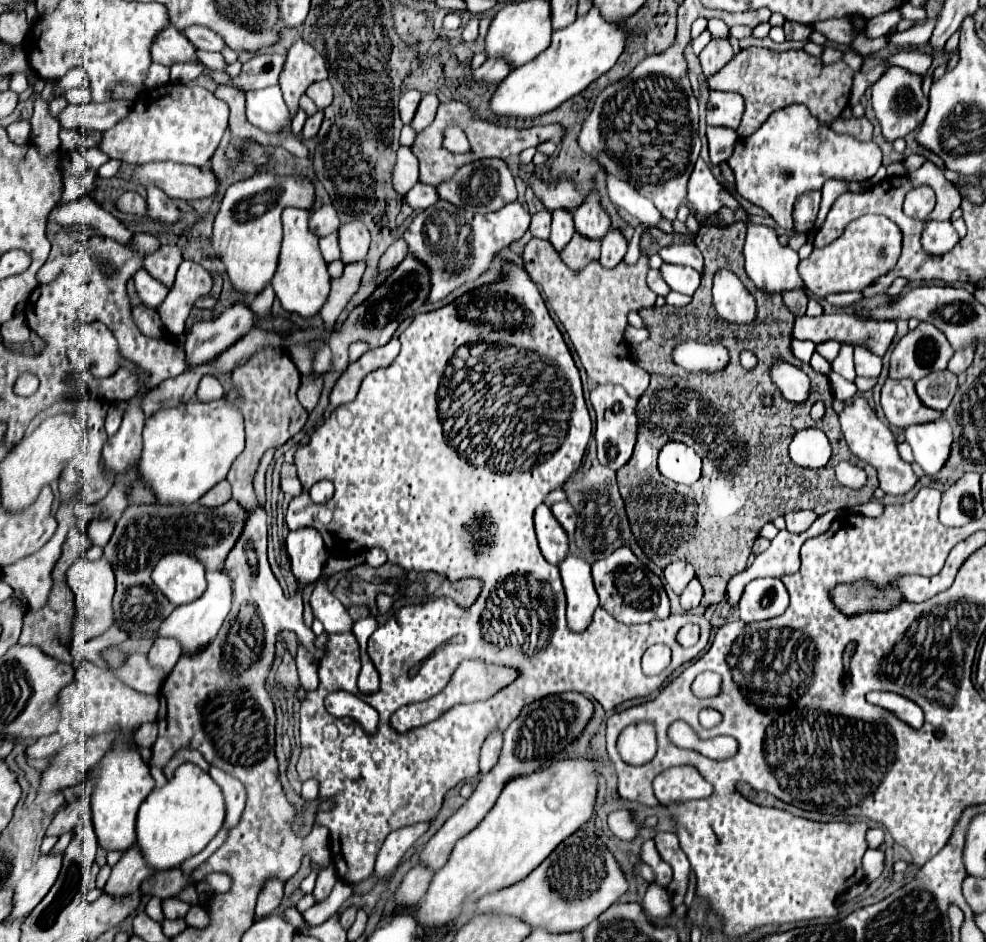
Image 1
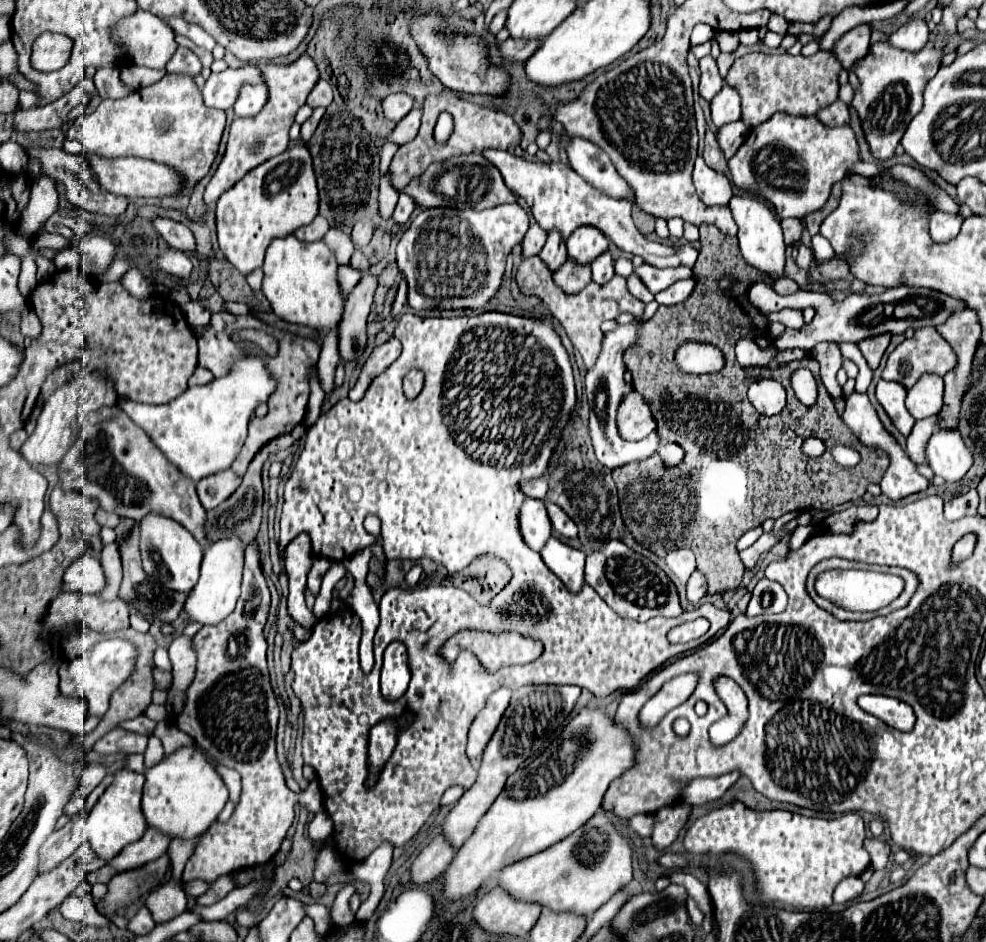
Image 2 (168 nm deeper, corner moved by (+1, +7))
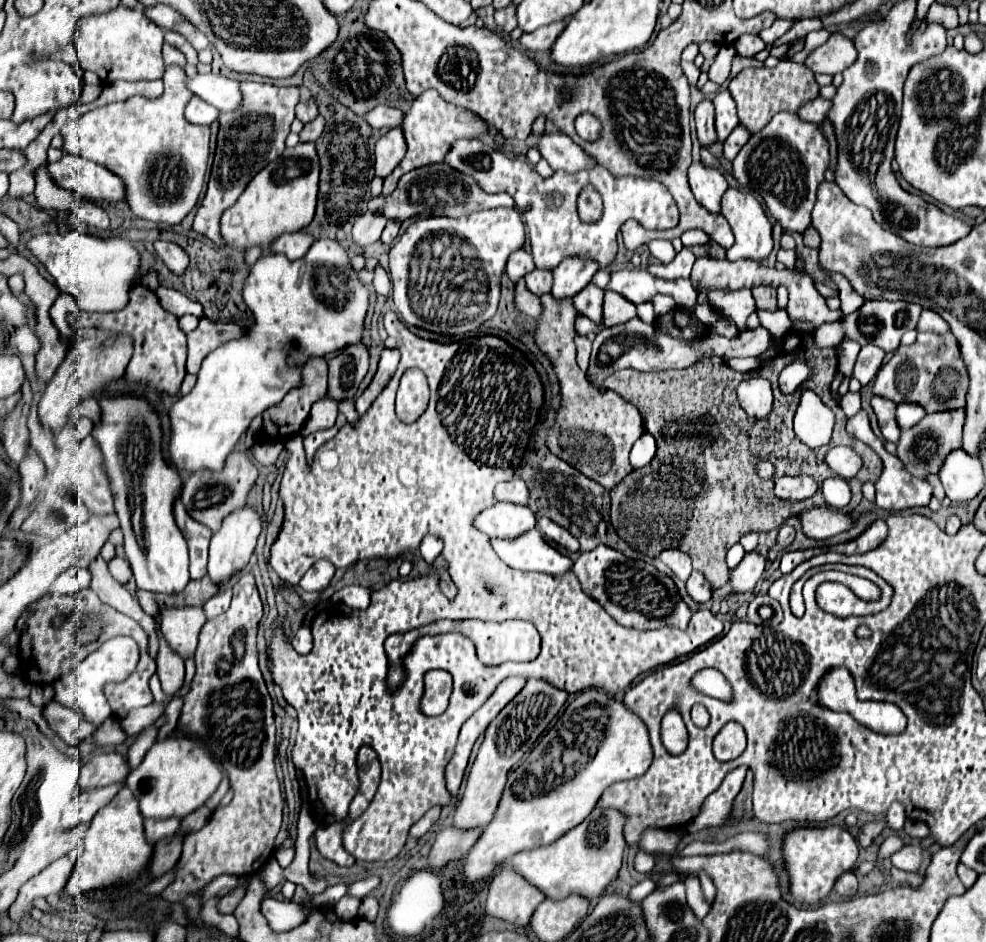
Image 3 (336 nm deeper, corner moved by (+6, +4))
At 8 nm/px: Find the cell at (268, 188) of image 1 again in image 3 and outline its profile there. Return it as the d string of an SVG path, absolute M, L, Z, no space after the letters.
M298 143L294 149L286 149L276 161L270 161L240 195L236 205L224 213L220 229L228 247L248 249L260 245L268 251L270 241L282 233L292 233L308 227L314 219L316 197L320 181L320 159L316 143Z

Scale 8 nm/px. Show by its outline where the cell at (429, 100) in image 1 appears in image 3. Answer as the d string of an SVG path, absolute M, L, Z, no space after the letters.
M400 127L390 129L386 135L382 135L376 141L376 163L374 163L376 177L382 179L388 177L404 159L404 153L406 149L404 149L404 137L400 133Z

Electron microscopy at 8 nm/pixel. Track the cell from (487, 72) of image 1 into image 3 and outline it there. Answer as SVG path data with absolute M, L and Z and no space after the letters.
M558 21L558 23L552 23L548 27L540 27L532 33L524 33L520 37L520 45L526 51L546 51L554 45L554 41L560 37L564 27L566 27L566 21Z

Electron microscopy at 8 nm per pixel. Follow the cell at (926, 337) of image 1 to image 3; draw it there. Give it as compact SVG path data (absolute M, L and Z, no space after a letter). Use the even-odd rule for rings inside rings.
M920 333L916 341L910 347L900 345L892 359L882 365L878 371L878 377L874 381L872 393L884 399L890 399L894 403L916 403L926 409L926 413L936 411L952 411L966 407L966 393L968 393L968 371L960 355L960 345L952 333L945 336L928 335ZM938 375L952 375L954 377L954 395L938 397L934 393L934 379Z

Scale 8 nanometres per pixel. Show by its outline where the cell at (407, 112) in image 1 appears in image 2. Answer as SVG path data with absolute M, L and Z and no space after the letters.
M397 92L397 94L389 94L383 100L383 112L389 120L399 122L401 118L405 118L409 114L409 110L413 108L413 96L405 94L405 92Z

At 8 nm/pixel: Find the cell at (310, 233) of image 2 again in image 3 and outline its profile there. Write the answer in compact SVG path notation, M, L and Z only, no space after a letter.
M296 231L296 233L284 233L282 237L274 239L270 245L270 253L282 253L286 255L290 261L296 261L300 257L306 255L306 251L310 249L310 245L314 243L314 237L304 233L304 231Z

